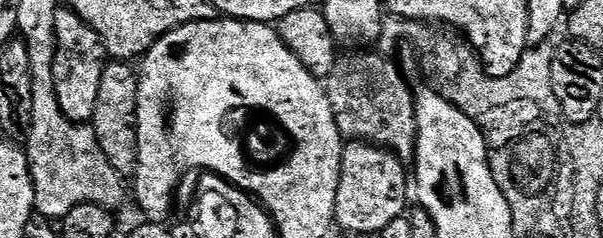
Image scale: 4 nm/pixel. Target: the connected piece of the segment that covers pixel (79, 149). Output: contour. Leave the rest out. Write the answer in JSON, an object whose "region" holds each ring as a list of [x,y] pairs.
{"region":[[[24,22],[24,39],[29,47],[29,58],[33,66],[33,90],[31,92],[33,104],[30,107],[32,122],[29,126],[29,134],[24,141],[24,151],[30,164],[30,177],[33,180],[35,211],[51,220],[61,220],[69,210],[80,204],[96,204],[110,211],[118,210],[125,196],[128,196],[127,189],[126,192],[124,190],[123,177],[108,162],[93,127],[70,120],[64,115],[55,92],[54,50],[49,45],[43,45],[40,42],[42,40],[40,36],[42,34],[34,32],[34,22]]]}

